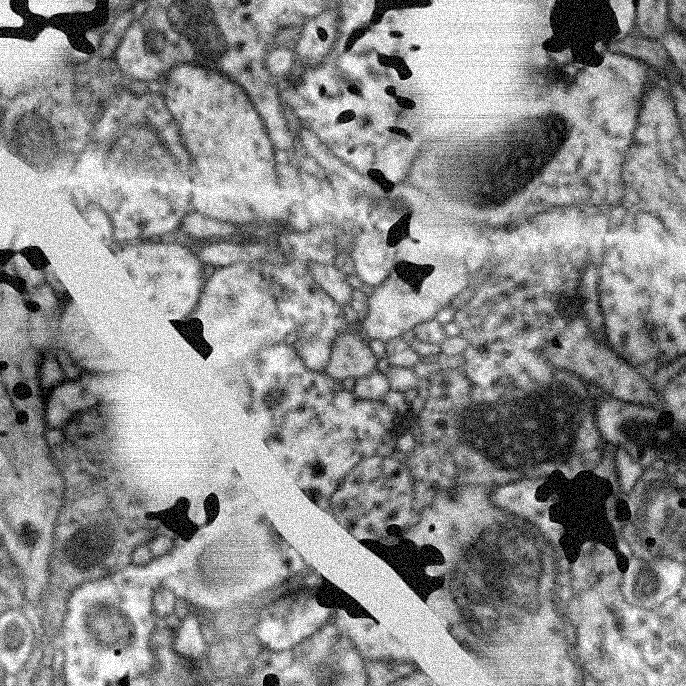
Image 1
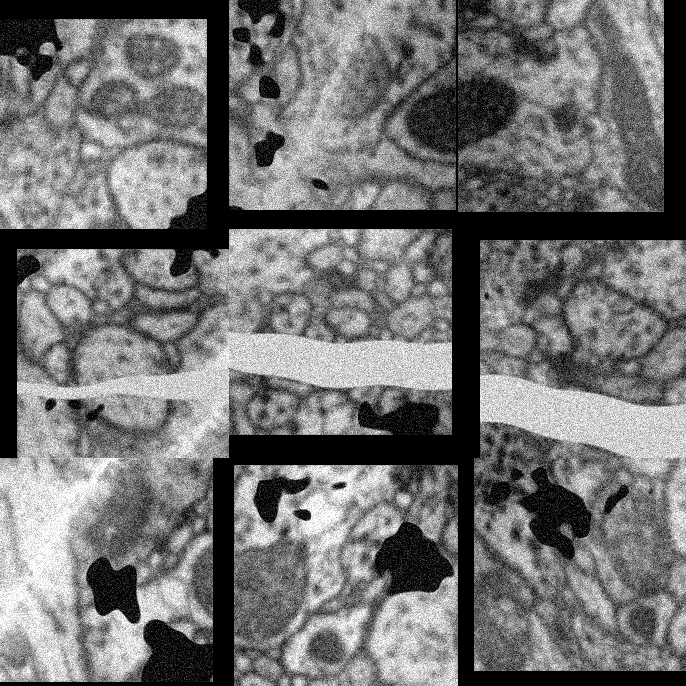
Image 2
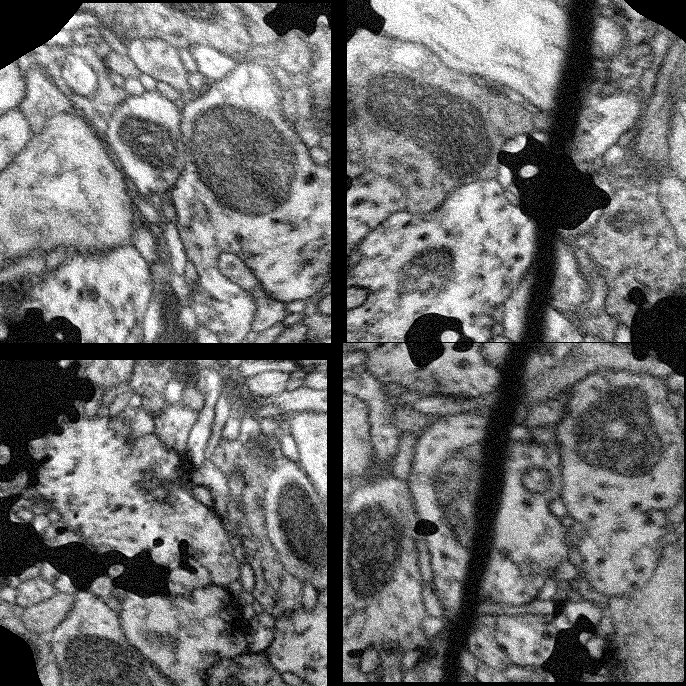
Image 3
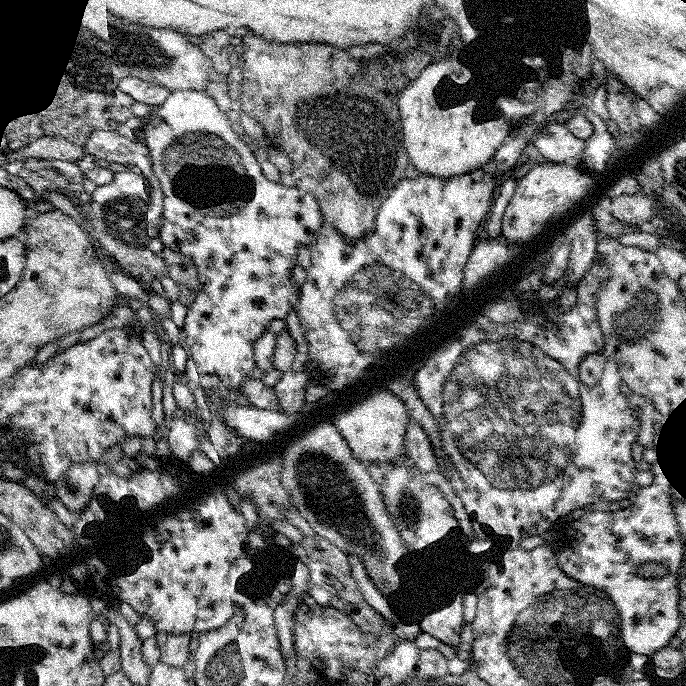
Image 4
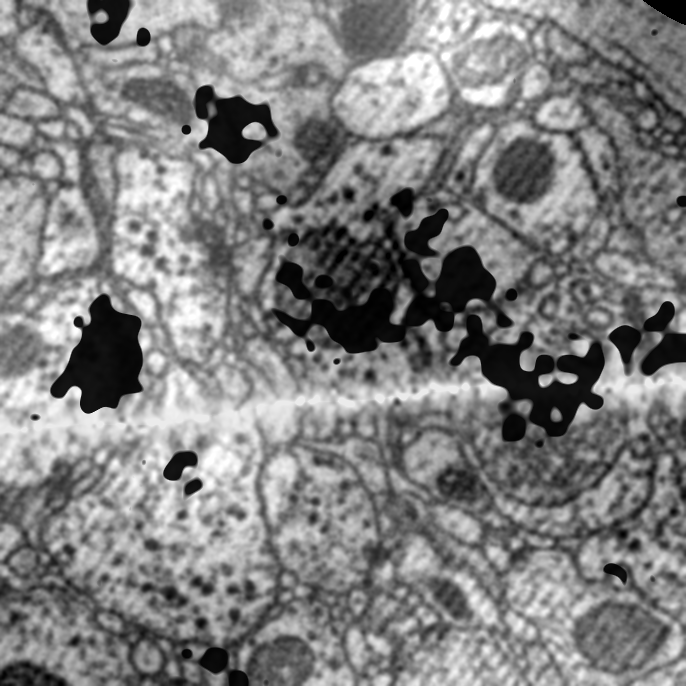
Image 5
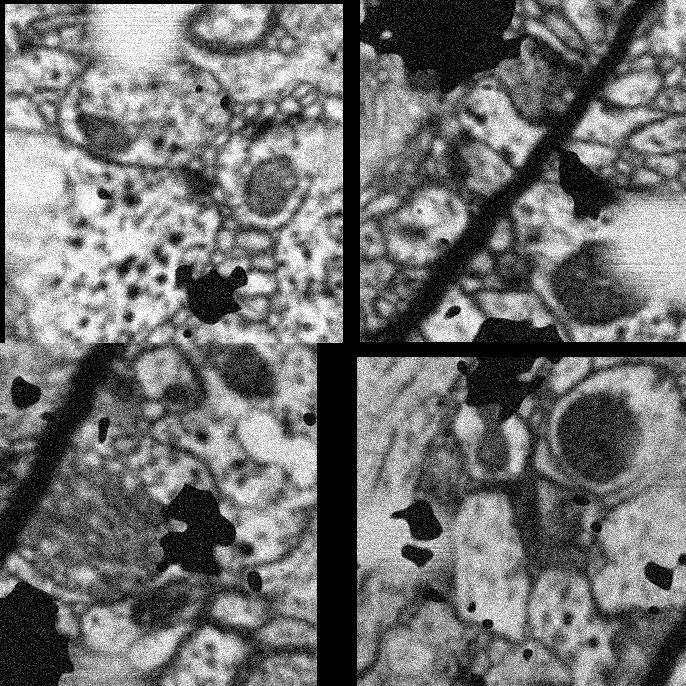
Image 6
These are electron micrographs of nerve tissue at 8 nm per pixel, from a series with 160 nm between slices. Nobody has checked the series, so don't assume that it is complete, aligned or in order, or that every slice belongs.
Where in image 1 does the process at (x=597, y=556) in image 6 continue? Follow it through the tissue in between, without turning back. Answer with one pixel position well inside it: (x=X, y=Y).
(x=219, y=126)

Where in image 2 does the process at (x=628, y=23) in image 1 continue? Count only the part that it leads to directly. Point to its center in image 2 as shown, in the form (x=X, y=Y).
(x=566, y=12)

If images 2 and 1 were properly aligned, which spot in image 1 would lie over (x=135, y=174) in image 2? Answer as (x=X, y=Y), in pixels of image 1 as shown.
(x=179, y=112)

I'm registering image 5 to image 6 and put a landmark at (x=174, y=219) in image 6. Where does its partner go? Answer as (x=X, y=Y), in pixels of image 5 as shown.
(x=215, y=591)

